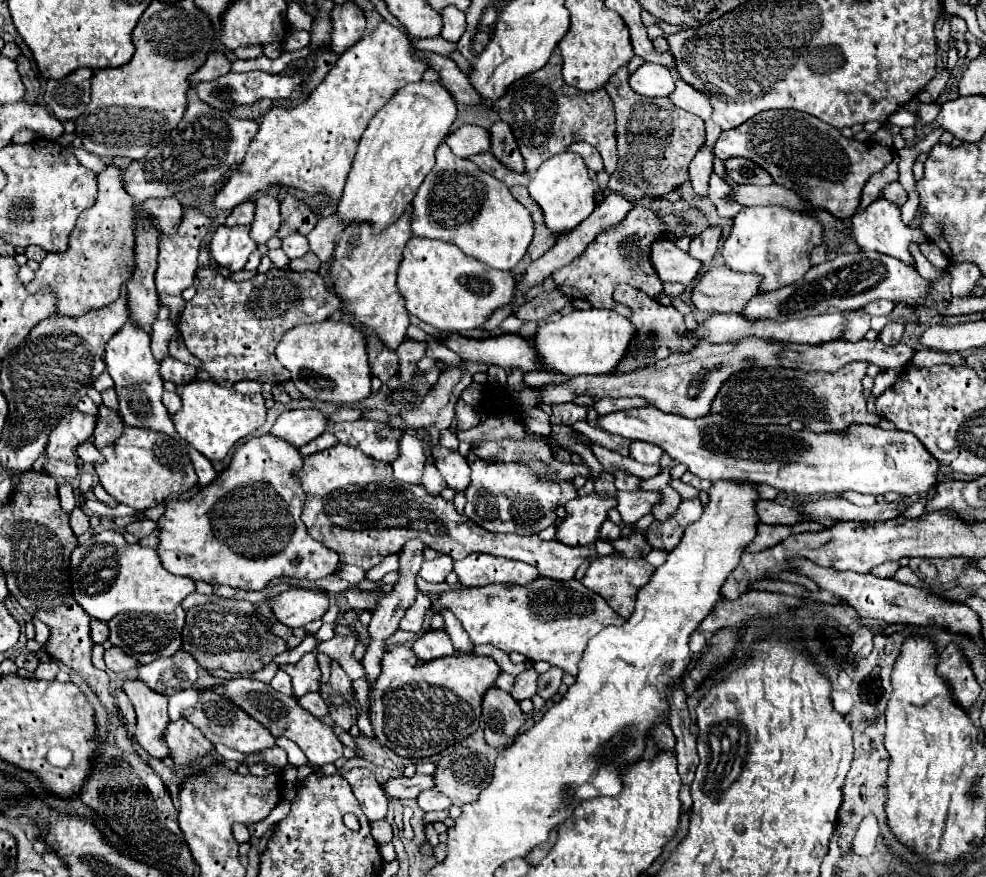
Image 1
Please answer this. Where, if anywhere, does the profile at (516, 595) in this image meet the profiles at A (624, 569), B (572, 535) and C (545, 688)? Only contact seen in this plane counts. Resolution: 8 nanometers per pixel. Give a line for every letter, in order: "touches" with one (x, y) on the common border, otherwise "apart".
A: touches (603, 598)
B: apart
C: touches (558, 668)

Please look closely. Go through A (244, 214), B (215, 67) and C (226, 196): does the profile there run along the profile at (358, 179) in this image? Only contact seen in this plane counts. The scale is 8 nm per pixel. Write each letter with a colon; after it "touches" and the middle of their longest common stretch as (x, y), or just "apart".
A: apart
B: apart
C: touches (366, 129)

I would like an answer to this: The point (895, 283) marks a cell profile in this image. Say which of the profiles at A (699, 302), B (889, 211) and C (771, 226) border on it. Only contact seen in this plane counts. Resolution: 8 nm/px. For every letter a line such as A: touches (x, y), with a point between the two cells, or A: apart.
A: touches (748, 301)
B: touches (890, 256)
C: touches (786, 285)

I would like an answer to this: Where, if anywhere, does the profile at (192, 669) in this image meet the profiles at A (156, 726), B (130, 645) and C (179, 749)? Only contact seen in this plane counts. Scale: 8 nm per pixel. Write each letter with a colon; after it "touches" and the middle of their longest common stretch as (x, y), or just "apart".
A: touches (152, 689)
B: touches (160, 657)
C: apart

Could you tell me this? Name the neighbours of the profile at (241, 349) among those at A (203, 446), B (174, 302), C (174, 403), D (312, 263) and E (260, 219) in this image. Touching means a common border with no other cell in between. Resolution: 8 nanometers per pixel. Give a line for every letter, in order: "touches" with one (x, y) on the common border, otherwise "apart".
A: touches (215, 382)
B: touches (182, 311)
C: apart
D: touches (303, 270)
E: apart

